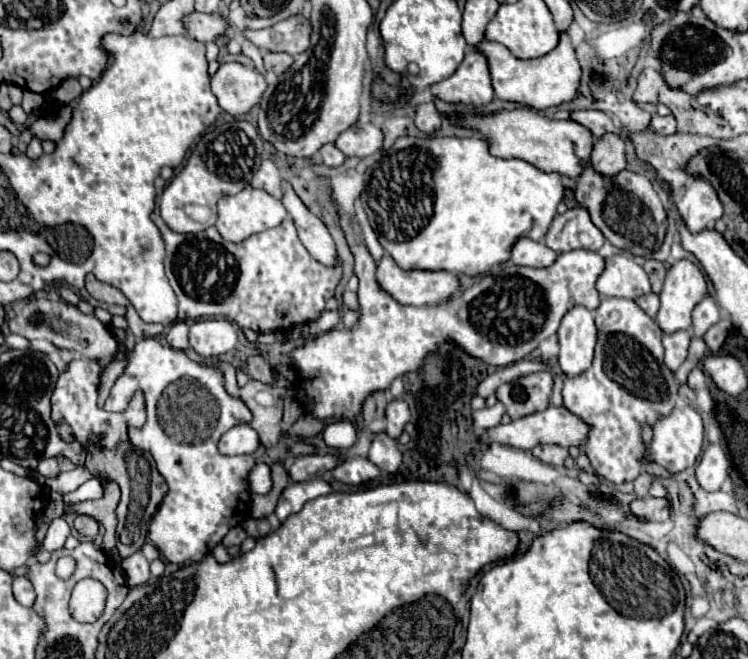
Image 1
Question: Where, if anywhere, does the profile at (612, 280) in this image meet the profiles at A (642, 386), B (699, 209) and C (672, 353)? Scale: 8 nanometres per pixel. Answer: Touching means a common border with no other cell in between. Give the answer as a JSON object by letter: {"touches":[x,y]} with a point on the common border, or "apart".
{"A":{"touches":[619,297]},"B":"apart","C":"apart"}

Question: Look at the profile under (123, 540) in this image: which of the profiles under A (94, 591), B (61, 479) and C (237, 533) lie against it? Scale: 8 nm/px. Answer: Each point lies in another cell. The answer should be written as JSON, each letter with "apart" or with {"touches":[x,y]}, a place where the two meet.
{"A":"apart","B":{"touches":[88,469]},"C":"apart"}

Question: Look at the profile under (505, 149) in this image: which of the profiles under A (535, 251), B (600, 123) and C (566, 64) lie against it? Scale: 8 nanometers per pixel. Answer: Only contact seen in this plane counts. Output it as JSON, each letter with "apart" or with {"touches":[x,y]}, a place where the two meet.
{"A":"apart","B":{"touches":[584,126]},"C":{"touches":[530,107]}}

